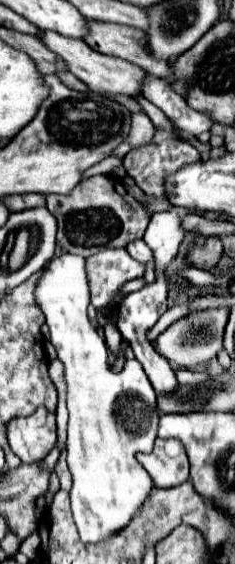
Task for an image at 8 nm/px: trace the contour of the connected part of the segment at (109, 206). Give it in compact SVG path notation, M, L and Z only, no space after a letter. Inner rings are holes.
M95 175L85 179L75 193L69 195L47 195L47 209L59 223L57 241L59 245L75 255L91 257L101 249L127 247L135 239L143 239L149 223L145 209L127 193L113 175Z

